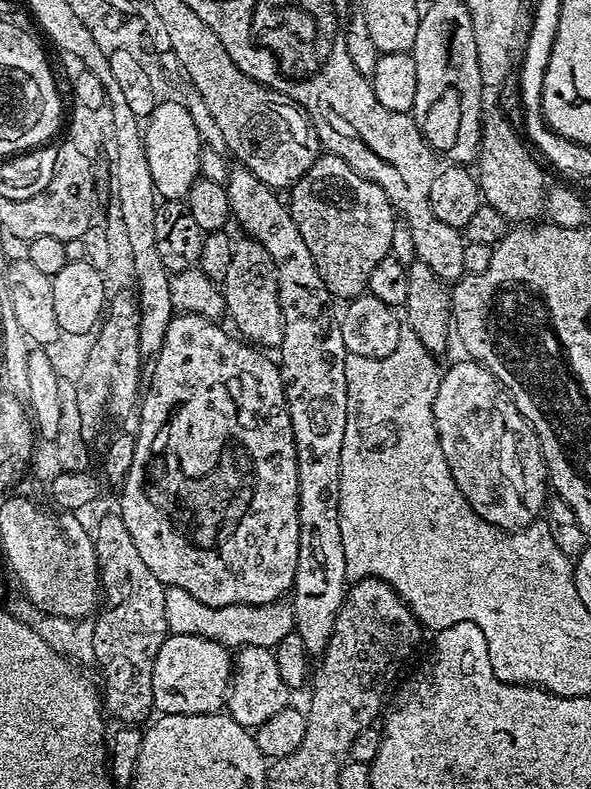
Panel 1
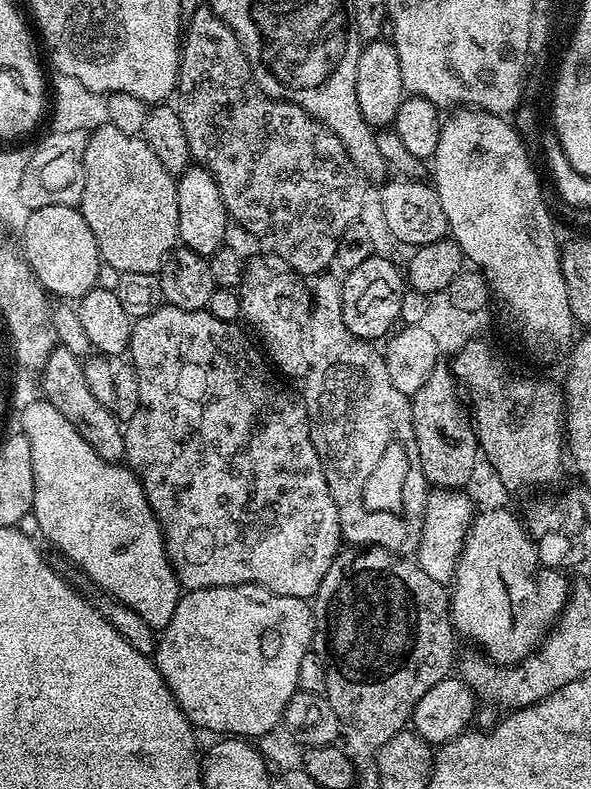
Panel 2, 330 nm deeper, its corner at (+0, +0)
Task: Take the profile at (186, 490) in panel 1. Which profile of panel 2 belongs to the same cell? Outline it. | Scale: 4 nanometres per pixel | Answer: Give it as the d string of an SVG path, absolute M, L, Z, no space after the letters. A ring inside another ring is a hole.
M173 304L154 308L152 313L133 323L130 360L138 374L140 408L124 428L124 460L144 487L160 529L164 531L164 545L181 589L193 592L203 588L235 588L237 584L257 584L274 594L311 601L322 586L322 578L326 578L326 570L330 570L342 548L338 506L334 506L322 462L310 438L310 421L303 395L299 391L291 392L283 384L285 381L272 373L273 365L266 359L265 353L261 349L260 353L252 345L251 338L247 336L249 333L243 327L240 329L240 326L231 320L214 318L214 314L207 310L182 310Z

